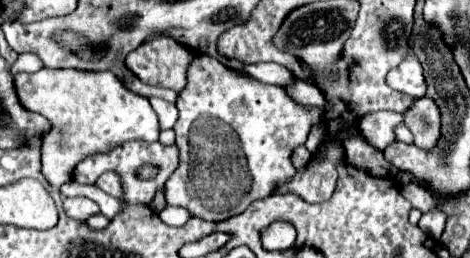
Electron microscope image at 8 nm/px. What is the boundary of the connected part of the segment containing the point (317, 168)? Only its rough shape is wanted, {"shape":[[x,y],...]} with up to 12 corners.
{"shape":[[330,142],[296,170],[274,194],[296,194],[306,202],[328,200],[336,168],[344,158]]}

